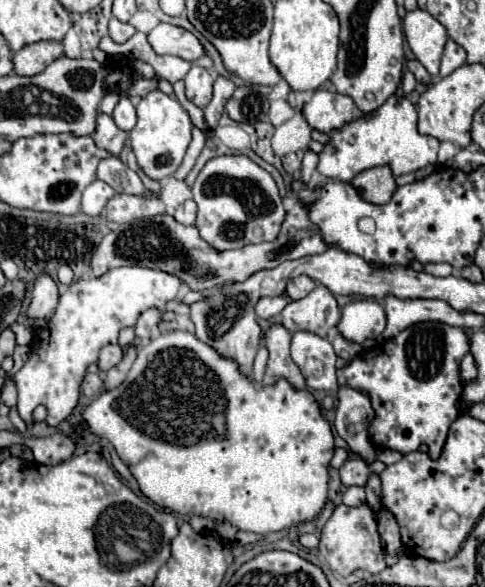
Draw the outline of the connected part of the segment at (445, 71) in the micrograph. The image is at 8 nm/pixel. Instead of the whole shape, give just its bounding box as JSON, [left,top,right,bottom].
[439,41,465,77]

